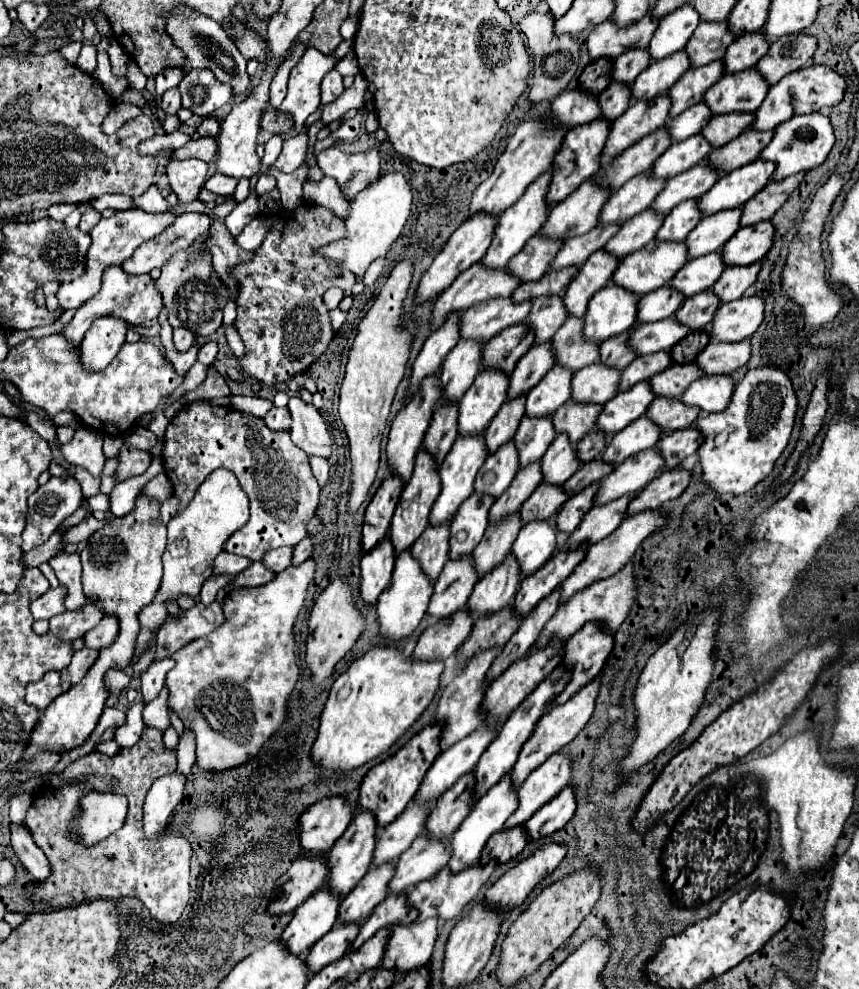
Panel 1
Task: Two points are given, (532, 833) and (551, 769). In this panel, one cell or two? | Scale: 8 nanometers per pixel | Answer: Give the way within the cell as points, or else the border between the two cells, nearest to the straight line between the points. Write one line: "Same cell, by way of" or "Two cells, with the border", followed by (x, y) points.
Two cells, with the border (523, 826), (537, 811), (540, 811), (544, 804), (558, 796), (564, 788), (569, 787)

